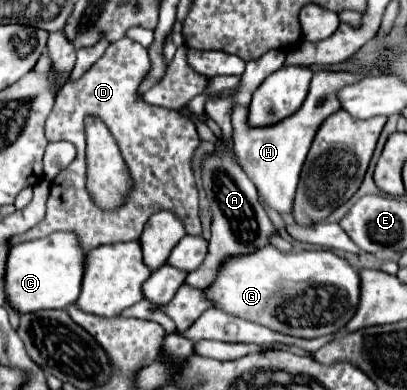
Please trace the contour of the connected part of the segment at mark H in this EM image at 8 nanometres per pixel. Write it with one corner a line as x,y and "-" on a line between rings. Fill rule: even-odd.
315,70
309,94
303,102
303,106
291,114
291,118
283,118
283,122
277,122
275,126
247,126
247,110
237,106
231,114
233,122
233,142
235,152
239,156
239,162
247,176
253,180
257,190
261,192
263,200
275,208
277,212
291,212
295,188
299,182
299,172
305,162
305,156
311,148
311,142
319,130
319,126
325,122
327,116
341,110
339,98
335,94
349,84
355,84
363,78
367,78
369,72
329,72
329,70

